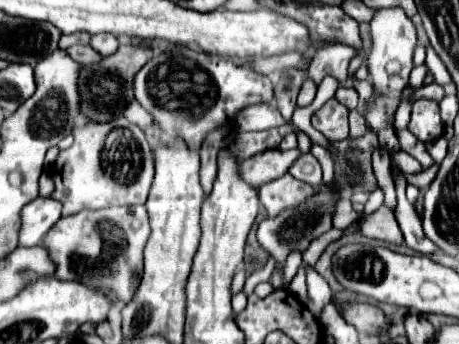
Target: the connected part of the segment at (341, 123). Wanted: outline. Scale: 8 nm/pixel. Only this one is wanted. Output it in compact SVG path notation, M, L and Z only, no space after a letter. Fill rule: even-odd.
M330 98L314 116L312 126L322 132L330 142L348 138L348 108L336 98Z

